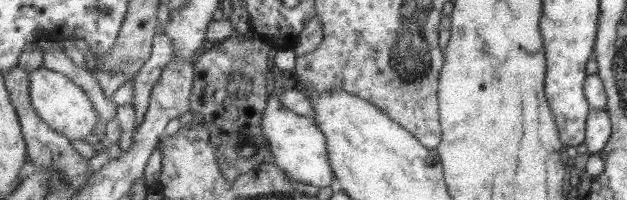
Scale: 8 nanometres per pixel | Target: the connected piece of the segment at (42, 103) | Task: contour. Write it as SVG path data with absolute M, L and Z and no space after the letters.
M44 66L29 73L29 77L31 78L31 103L44 122L72 140L80 140L93 134L97 123L97 110L86 90L70 80L69 76Z

